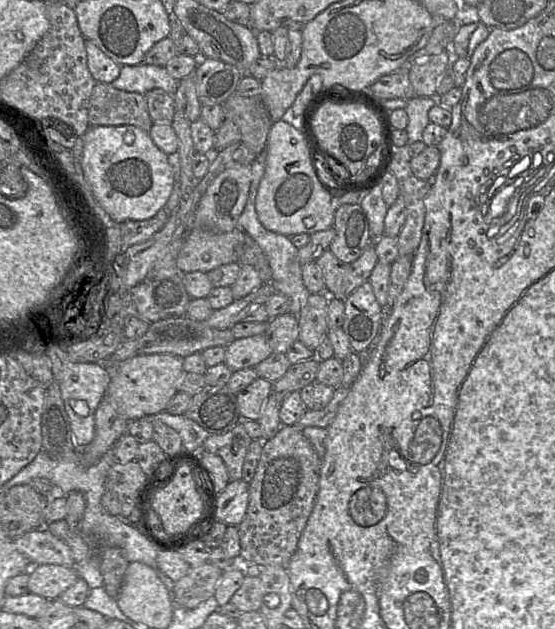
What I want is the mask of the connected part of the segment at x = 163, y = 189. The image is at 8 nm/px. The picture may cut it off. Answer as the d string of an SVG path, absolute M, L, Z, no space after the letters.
M134 125L90 126L82 136L82 169L96 202L116 223L127 220L144 221L164 208L174 187L174 173L168 155L159 149L148 132Z

